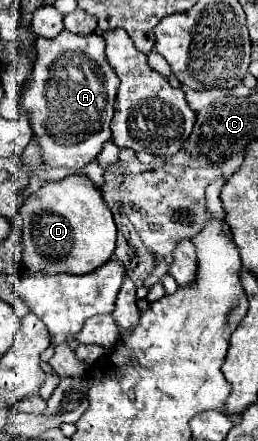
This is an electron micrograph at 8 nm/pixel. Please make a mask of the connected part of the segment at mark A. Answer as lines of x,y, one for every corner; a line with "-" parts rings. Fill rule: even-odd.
62,30
56,38
38,38
36,40
38,60
32,70
32,82
26,92
22,92
22,108
30,114
34,136
42,146
42,160
48,166
66,166
66,168
82,168
90,160
98,156
102,144
110,140
110,120
114,114
114,100
118,94
120,80
116,70
110,66
106,58
106,42
98,34
78,36
68,30

